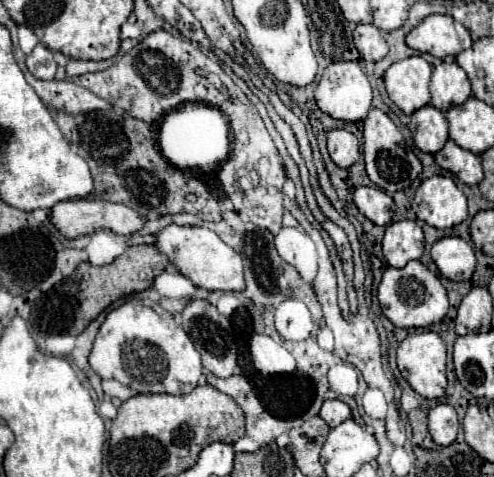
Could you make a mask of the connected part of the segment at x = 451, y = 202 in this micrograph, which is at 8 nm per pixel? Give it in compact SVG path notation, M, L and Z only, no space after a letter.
M435 175L415 191L411 205L417 219L437 229L451 229L467 219L467 199L451 177Z

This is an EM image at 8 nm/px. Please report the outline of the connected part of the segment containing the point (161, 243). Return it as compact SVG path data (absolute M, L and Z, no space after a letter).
M167 225L155 235L153 243L167 259L185 275L193 285L203 287L207 291L243 291L243 261L239 253L235 253L229 245L225 245L215 231L207 227L189 227L189 225Z

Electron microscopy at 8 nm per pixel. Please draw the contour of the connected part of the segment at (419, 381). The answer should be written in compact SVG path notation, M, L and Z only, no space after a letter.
M433 331L413 333L403 339L403 343L397 349L397 367L403 375L403 379L411 385L413 391L417 391L425 399L439 399L445 395L447 377L445 377L445 345L441 337Z

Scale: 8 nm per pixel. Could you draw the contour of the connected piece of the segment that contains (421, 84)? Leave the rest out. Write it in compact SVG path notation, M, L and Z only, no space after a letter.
M409 57L393 63L385 71L385 87L389 99L405 113L411 115L425 107L429 97L431 65L423 57Z

